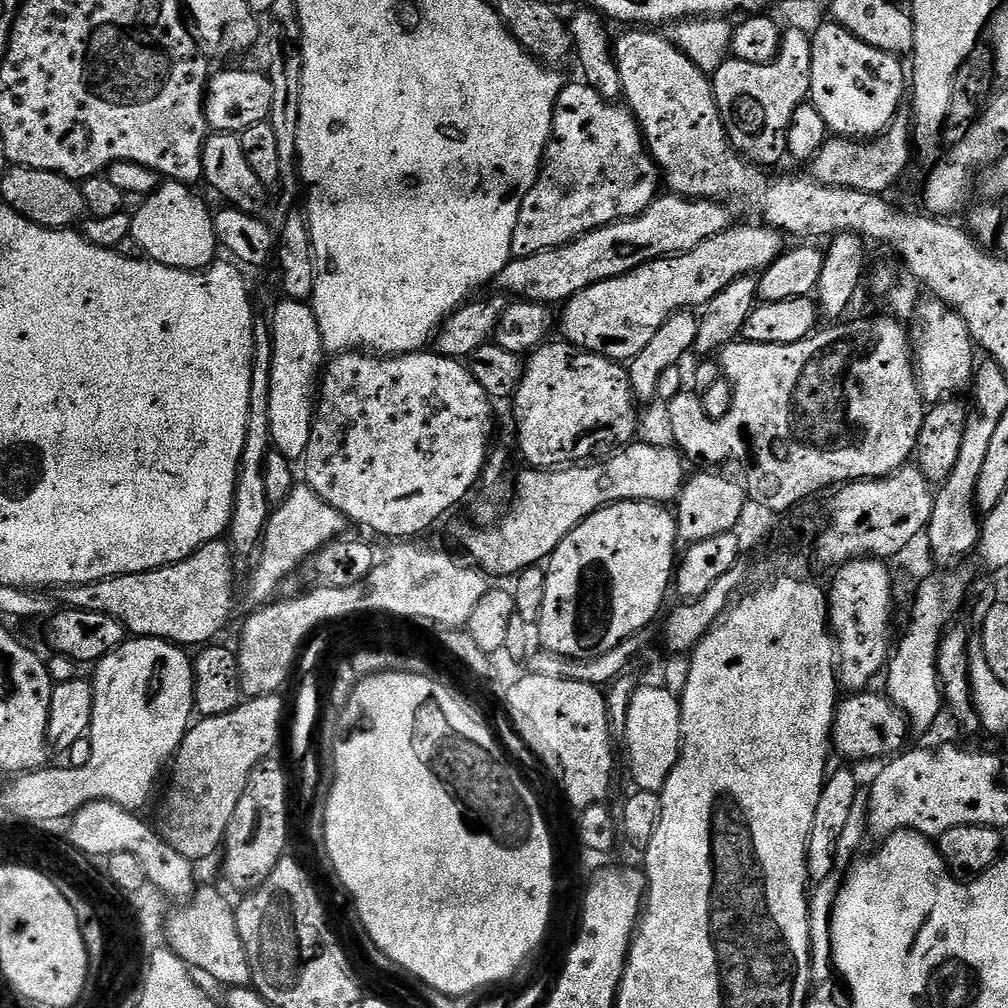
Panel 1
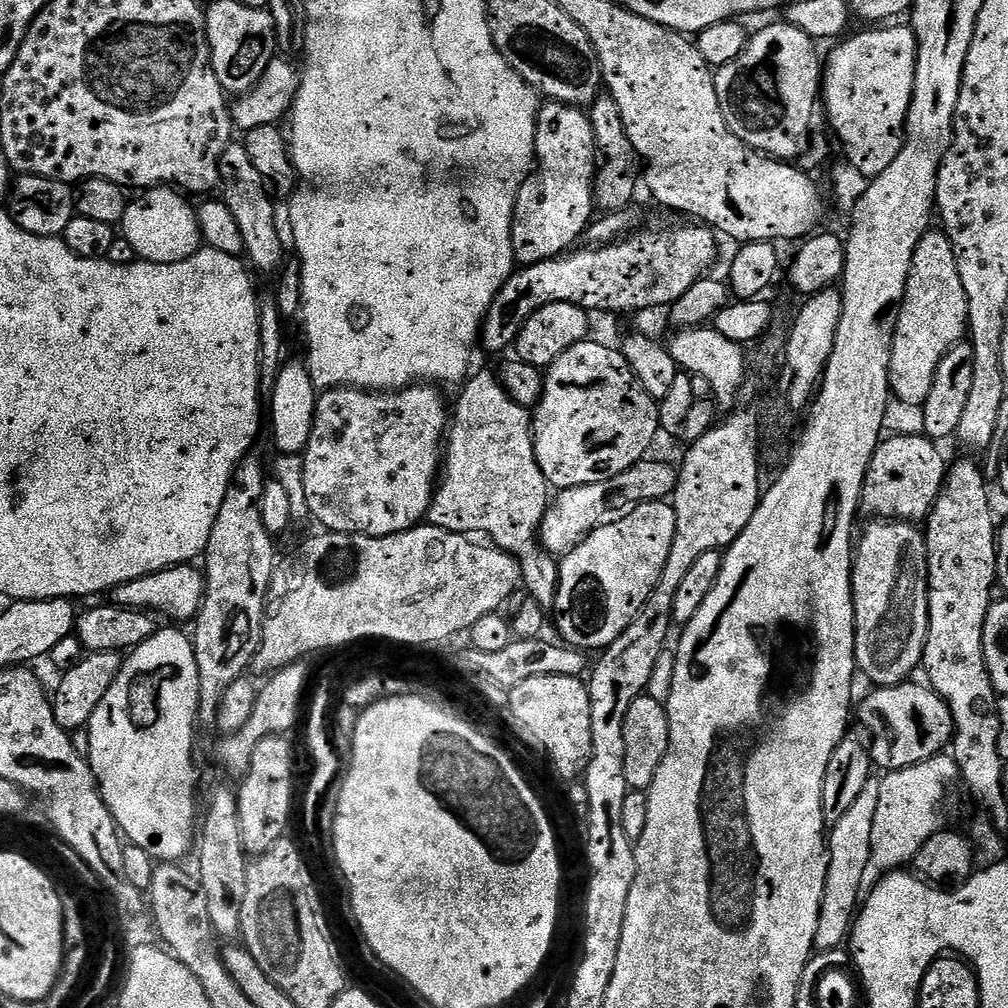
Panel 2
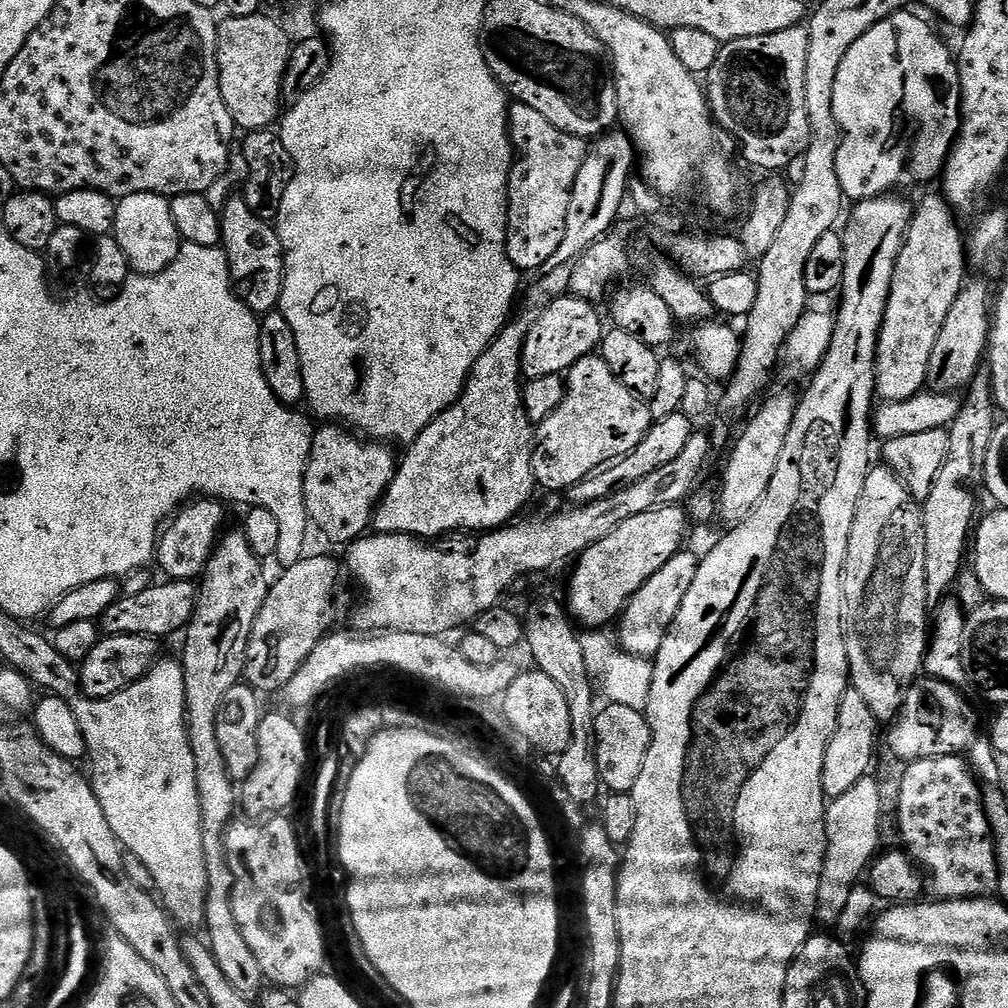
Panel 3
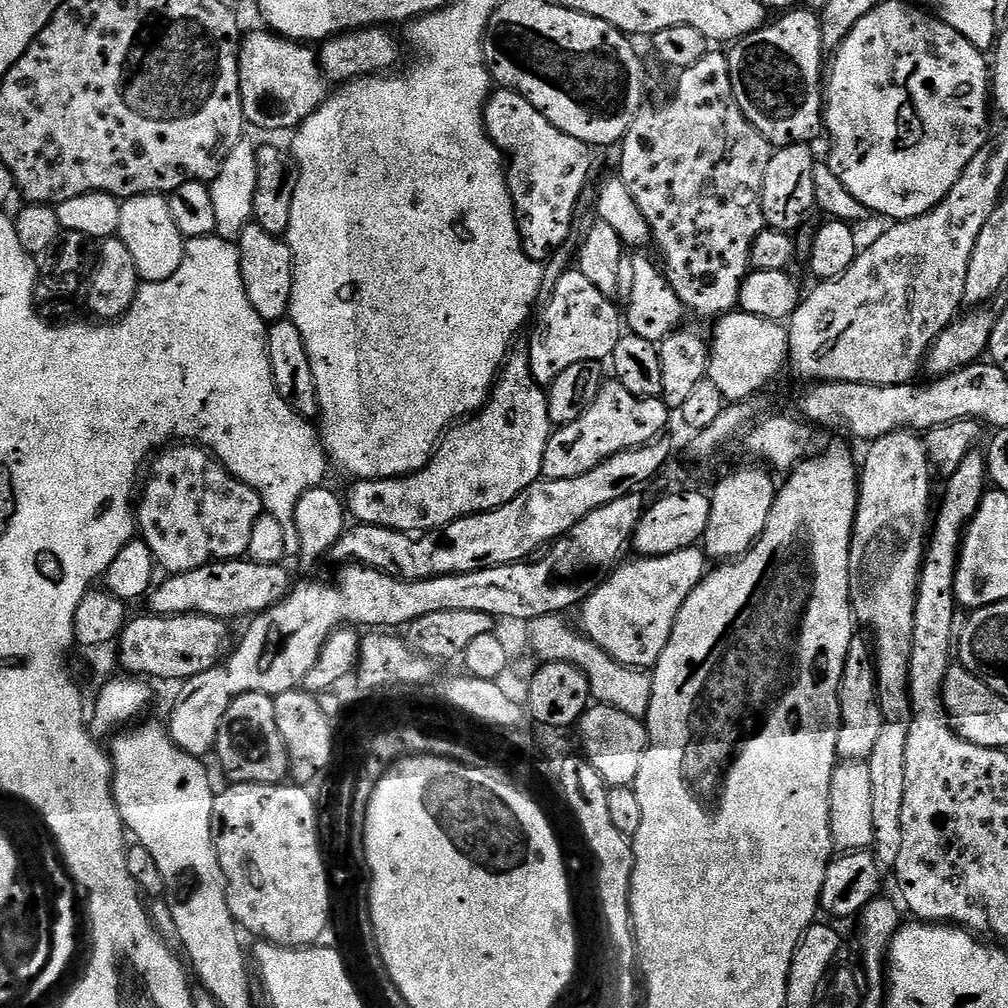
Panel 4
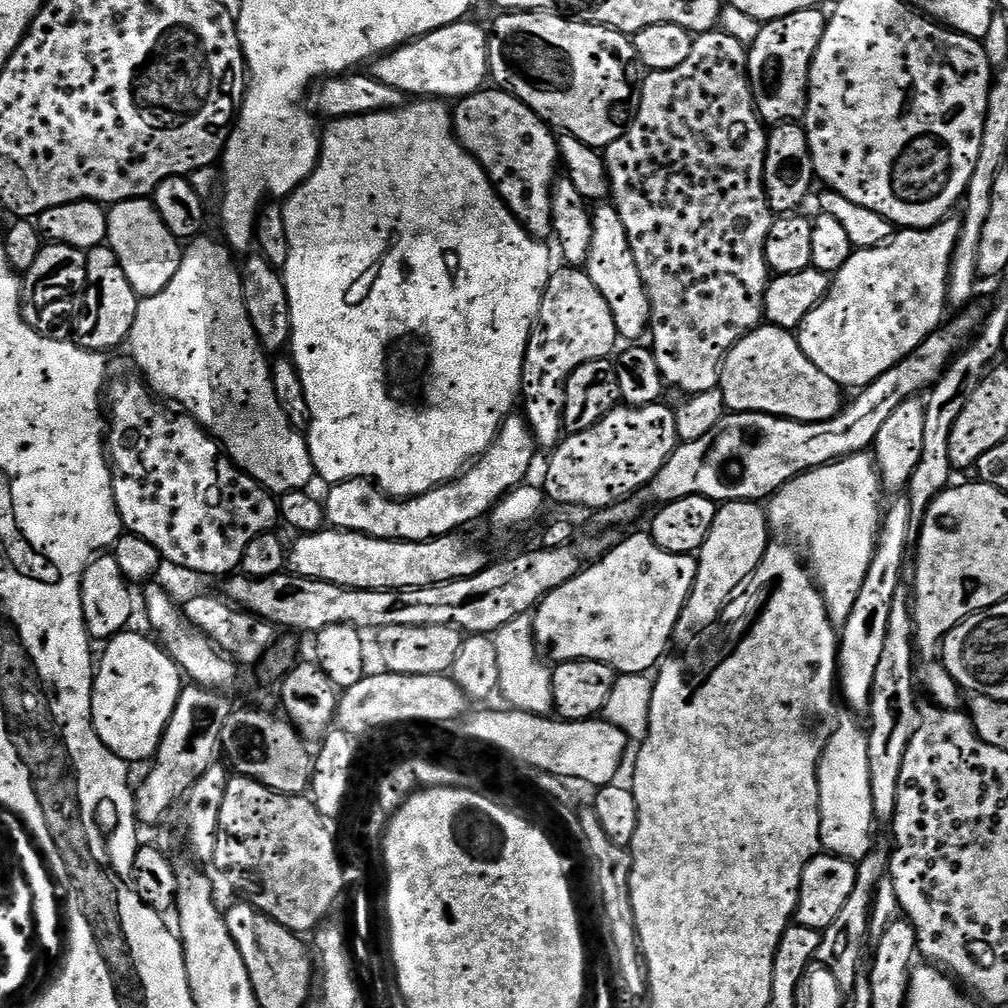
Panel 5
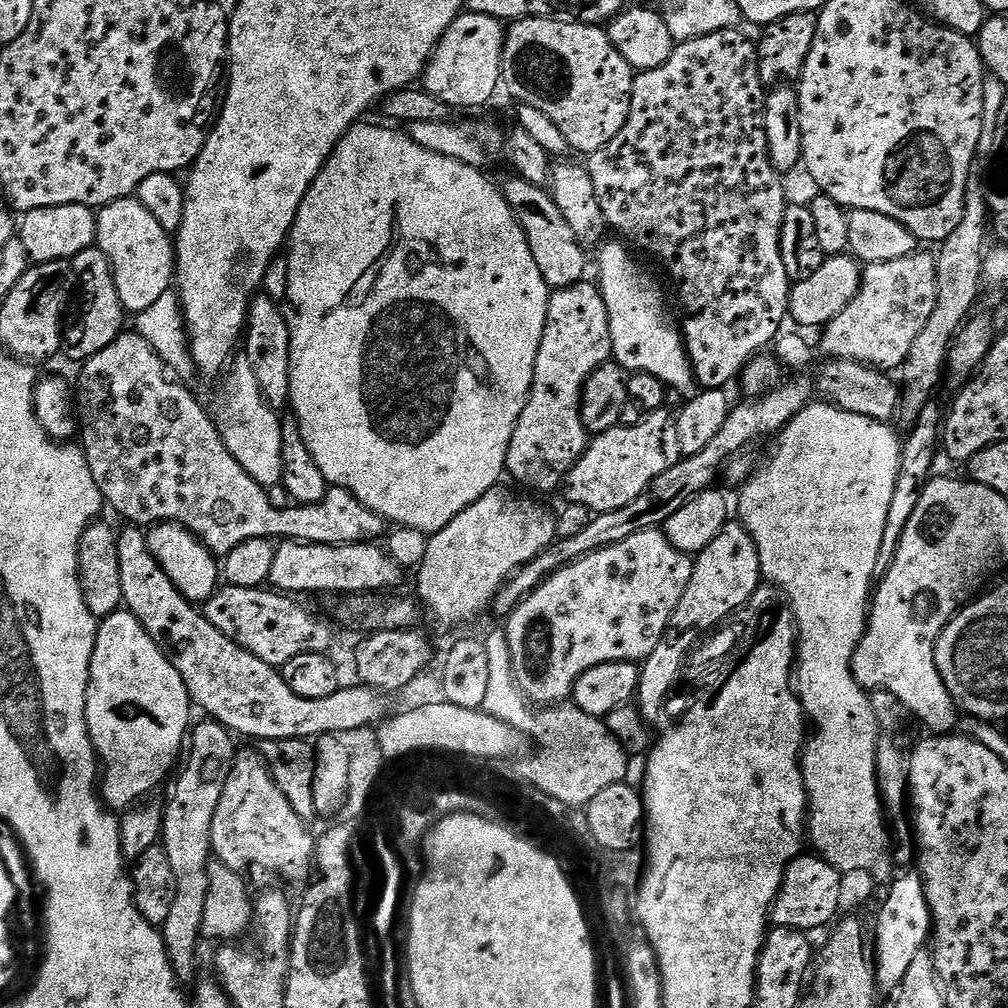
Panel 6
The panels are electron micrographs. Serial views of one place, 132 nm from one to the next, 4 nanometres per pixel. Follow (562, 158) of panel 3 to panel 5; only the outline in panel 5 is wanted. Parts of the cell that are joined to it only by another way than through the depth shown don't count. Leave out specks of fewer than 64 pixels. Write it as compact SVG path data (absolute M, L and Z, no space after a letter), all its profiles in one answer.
M481 90L455 101L451 114L456 138L488 171L496 193L520 225L537 240L547 241L553 235L552 186L558 176L556 164L558 168L561 163L557 137L540 115L516 96L503 90L488 91Z

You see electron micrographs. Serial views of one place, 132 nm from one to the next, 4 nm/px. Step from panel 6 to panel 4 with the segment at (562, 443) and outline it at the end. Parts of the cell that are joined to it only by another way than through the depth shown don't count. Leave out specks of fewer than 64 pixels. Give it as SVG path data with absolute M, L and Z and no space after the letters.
M566 270L556 279L556 283L551 285L550 292L552 292L552 297L548 301L546 301L547 299L543 301L544 309L541 312L539 309L538 315L531 325L531 328L533 327L532 340L527 341L530 370L536 383L541 386L552 384L554 378L558 378L558 374L562 374L562 370L570 370L570 366L574 366L578 362L607 361L611 357L614 346L618 346L622 335L621 309L619 312L612 305L613 301L604 296L602 290L598 290L598 286L594 286L594 282L590 282L590 278L586 278L586 274L582 274L578 270Z

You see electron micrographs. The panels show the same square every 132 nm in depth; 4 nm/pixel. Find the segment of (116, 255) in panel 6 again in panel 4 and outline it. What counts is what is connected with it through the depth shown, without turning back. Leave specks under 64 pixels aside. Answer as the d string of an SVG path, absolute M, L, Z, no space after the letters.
M163 195L130 196L120 206L118 238L126 246L141 281L153 284L162 282L182 266L185 236L170 218L170 206Z

